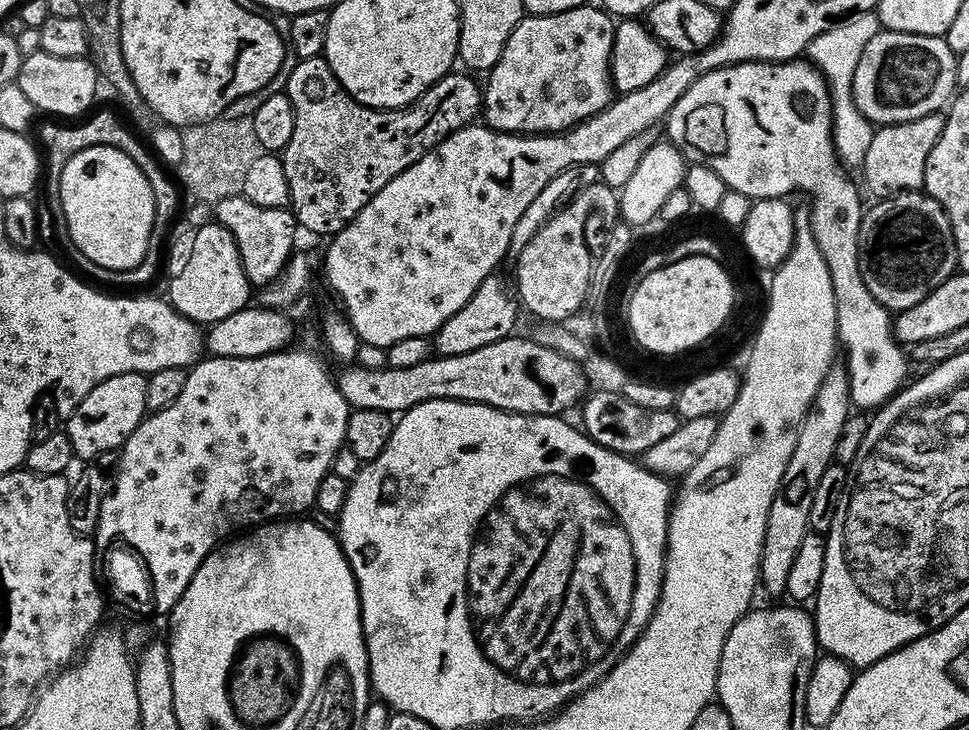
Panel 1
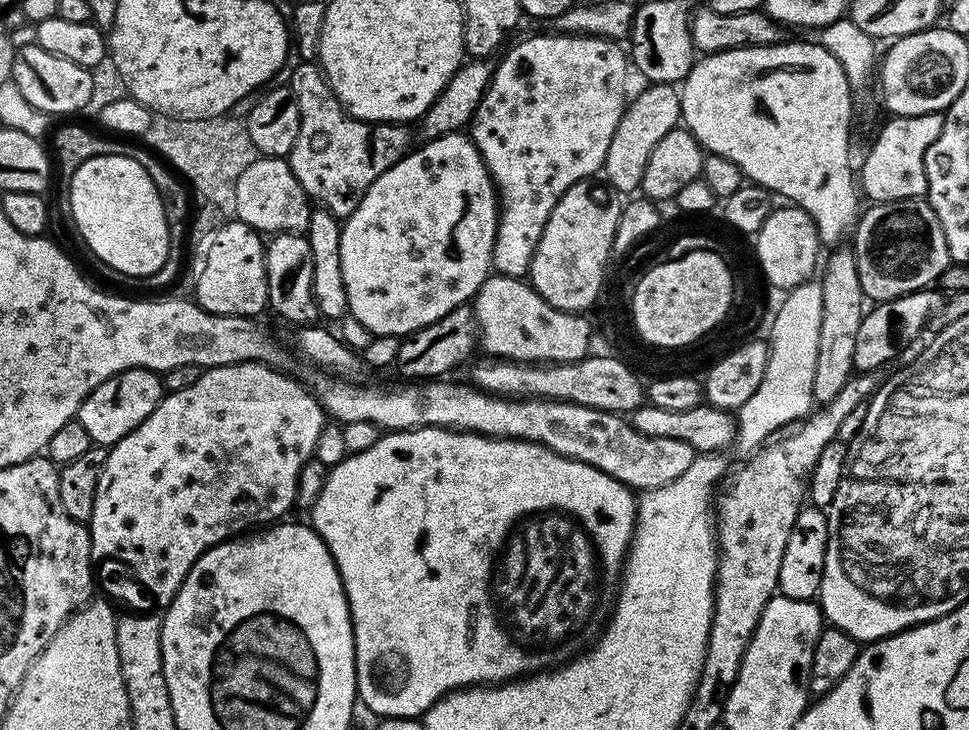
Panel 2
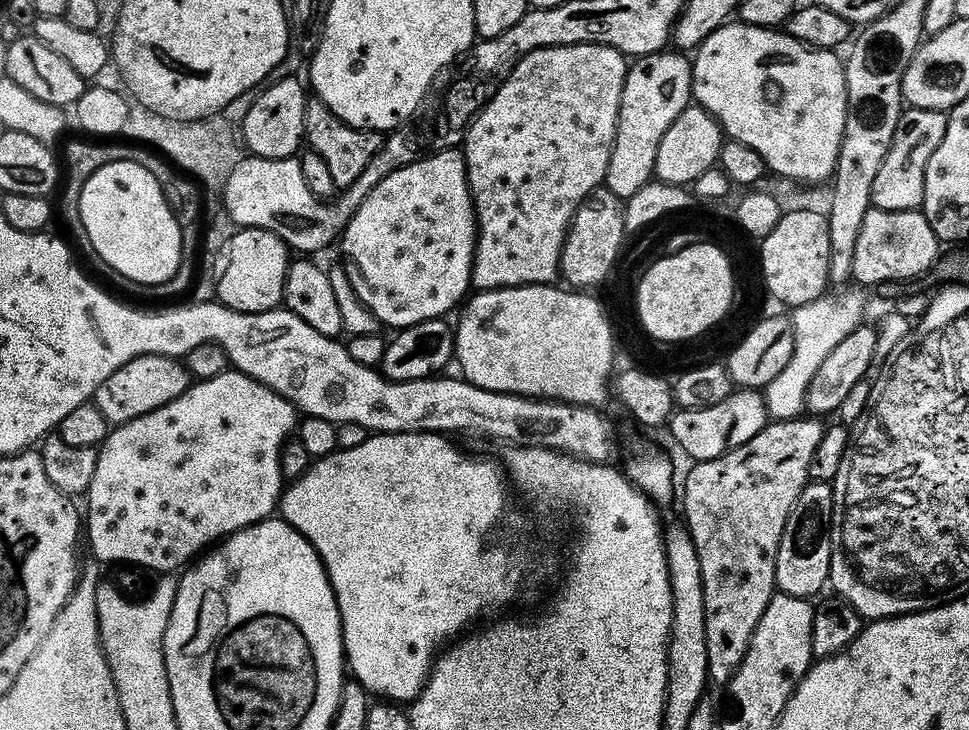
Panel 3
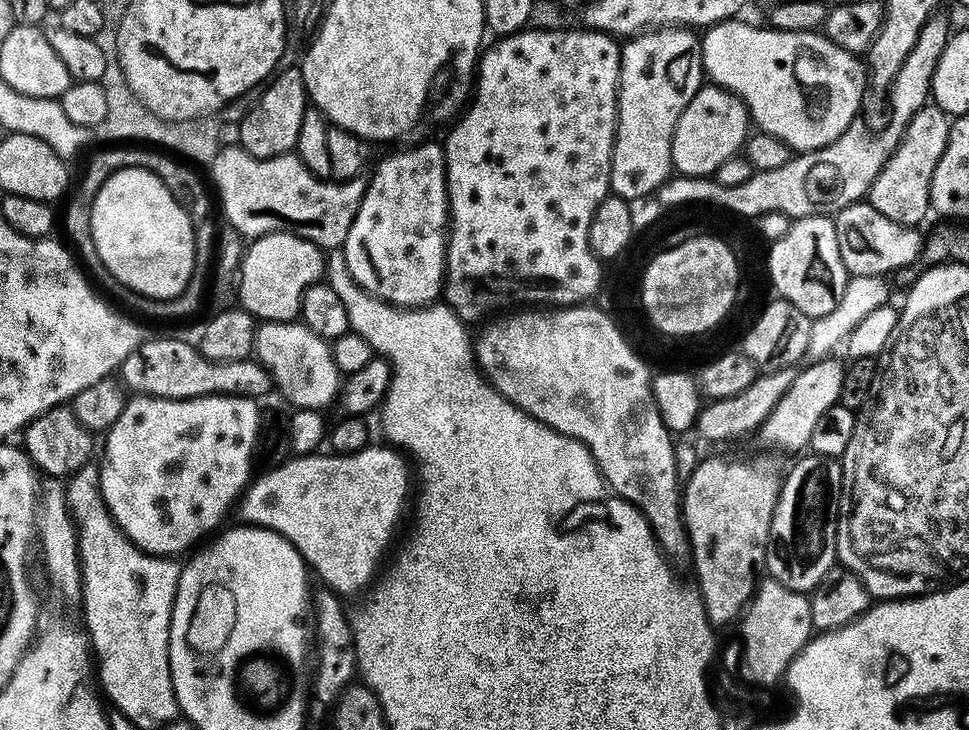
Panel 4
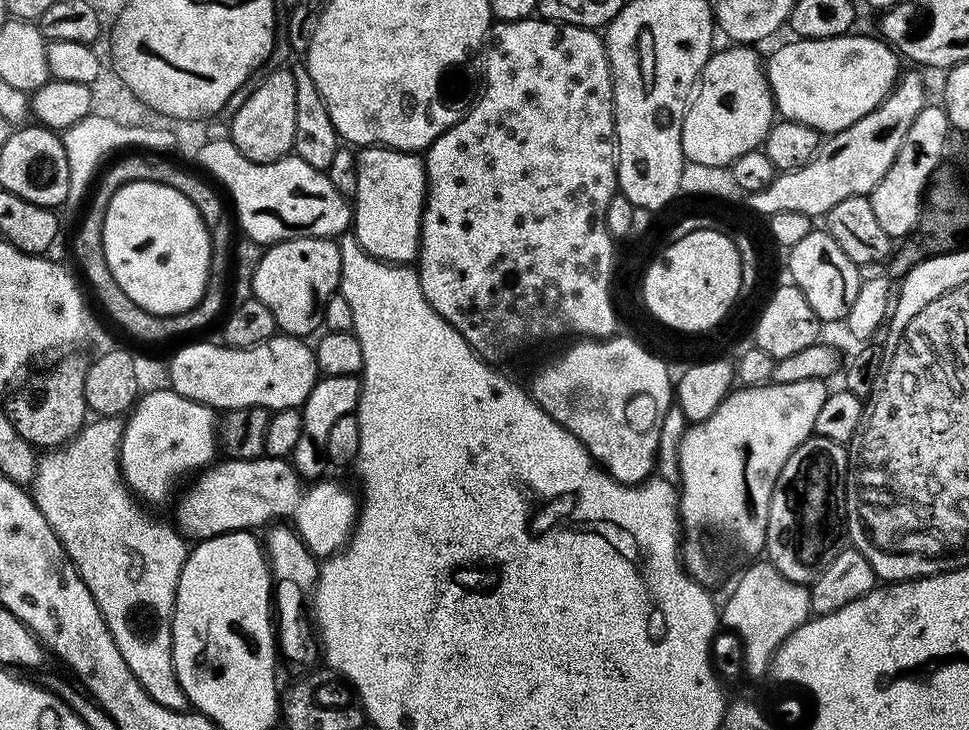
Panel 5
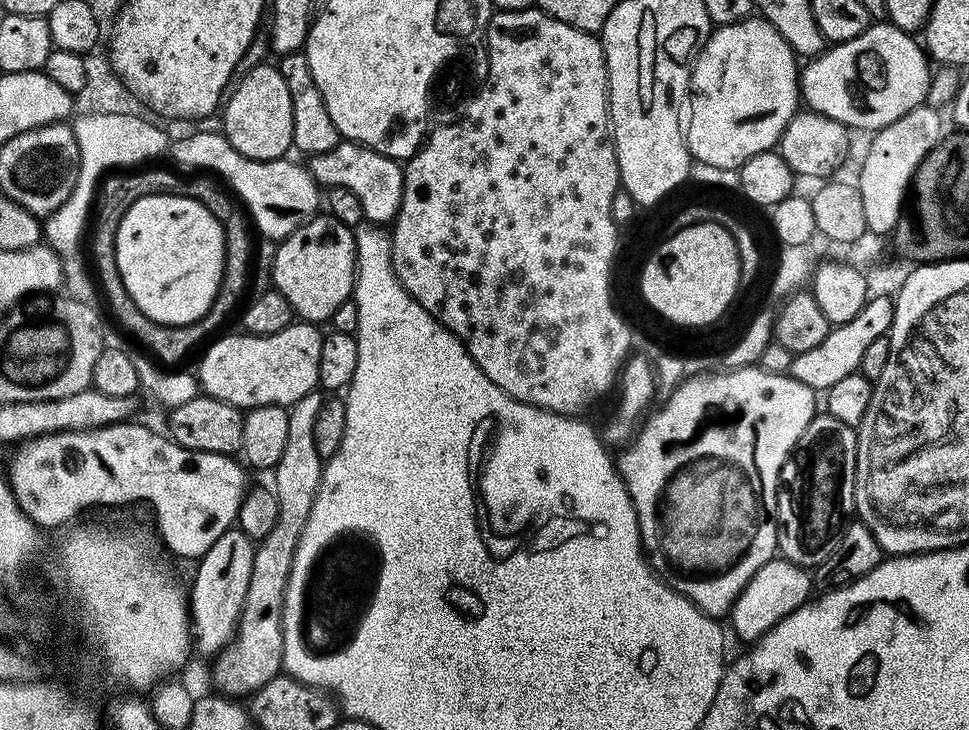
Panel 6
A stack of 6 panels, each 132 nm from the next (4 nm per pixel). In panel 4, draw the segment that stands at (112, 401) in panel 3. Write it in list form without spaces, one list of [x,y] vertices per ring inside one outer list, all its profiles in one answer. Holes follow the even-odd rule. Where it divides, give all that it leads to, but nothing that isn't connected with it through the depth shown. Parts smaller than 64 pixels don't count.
[[[164,336],[161,340],[141,339],[140,345],[120,363],[118,379],[129,393],[185,400],[195,396],[250,396],[261,398],[273,391],[272,377],[255,359],[238,362],[210,362],[195,343]]]

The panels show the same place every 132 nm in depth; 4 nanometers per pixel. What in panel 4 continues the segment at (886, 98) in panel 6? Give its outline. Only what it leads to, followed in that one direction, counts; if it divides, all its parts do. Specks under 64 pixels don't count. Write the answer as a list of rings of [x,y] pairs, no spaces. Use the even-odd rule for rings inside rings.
[[[733,18],[731,20],[724,20],[721,24],[714,24],[711,28],[707,29],[700,41],[700,63],[704,66],[704,76],[707,79],[712,79],[709,81],[715,87],[724,88],[728,92],[733,92],[748,107],[748,115],[751,123],[759,131],[770,134],[782,142],[786,142],[786,146],[792,149],[793,153],[813,152],[830,142],[834,142],[857,119],[856,111],[859,110],[860,103],[864,100],[864,88],[866,92],[866,68],[862,63],[861,57],[857,53],[842,50],[842,46],[834,46],[834,42],[827,40],[819,31],[779,32],[777,28],[771,26],[763,27],[755,28],[754,25],[747,24],[744,18]]]

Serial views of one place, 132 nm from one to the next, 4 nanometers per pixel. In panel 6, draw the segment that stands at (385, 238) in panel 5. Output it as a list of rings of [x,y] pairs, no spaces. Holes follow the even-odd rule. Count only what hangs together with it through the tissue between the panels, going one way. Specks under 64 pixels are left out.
[[[342,142],[326,154],[318,154],[307,161],[306,167],[317,184],[325,189],[345,188],[362,202],[365,220],[371,224],[388,226],[395,221],[404,189],[404,169],[401,161],[392,160],[373,148],[355,142]]]

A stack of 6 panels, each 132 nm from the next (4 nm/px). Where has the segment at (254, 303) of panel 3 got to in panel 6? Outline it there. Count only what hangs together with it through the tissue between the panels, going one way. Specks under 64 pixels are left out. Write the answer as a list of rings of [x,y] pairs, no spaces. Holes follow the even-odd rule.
[[[317,214],[305,222],[294,234],[279,241],[271,287],[290,302],[301,321],[317,326],[323,325],[323,320],[331,321],[334,310],[353,295],[356,287],[356,243],[352,229],[327,214]]]

